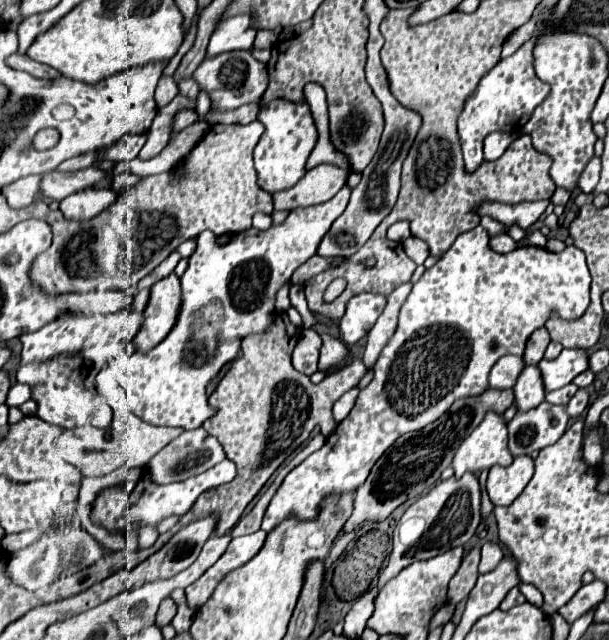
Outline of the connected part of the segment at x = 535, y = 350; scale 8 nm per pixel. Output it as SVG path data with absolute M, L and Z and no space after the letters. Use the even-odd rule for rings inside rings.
M539 328L537 332L533 332L533 336L527 340L527 348L525 348L525 354L523 354L523 360L525 360L525 366L529 364L537 364L543 354L545 354L545 348L549 344L549 332L545 328Z

